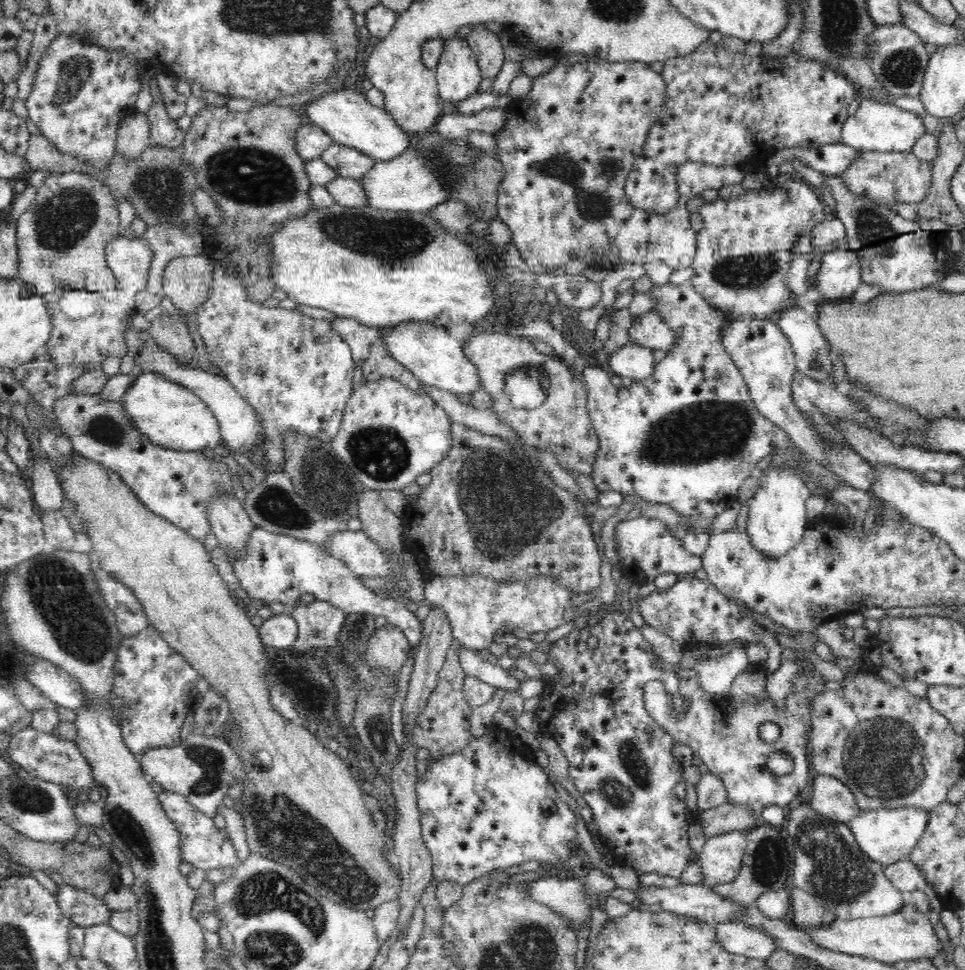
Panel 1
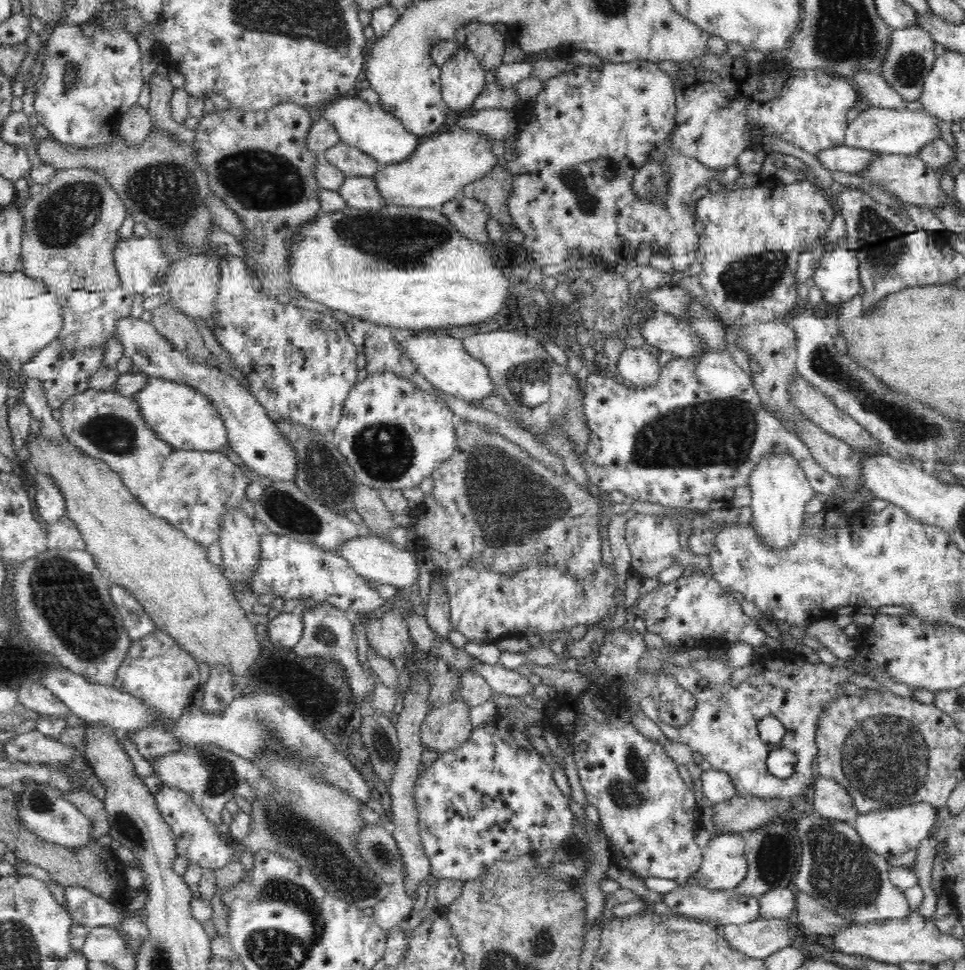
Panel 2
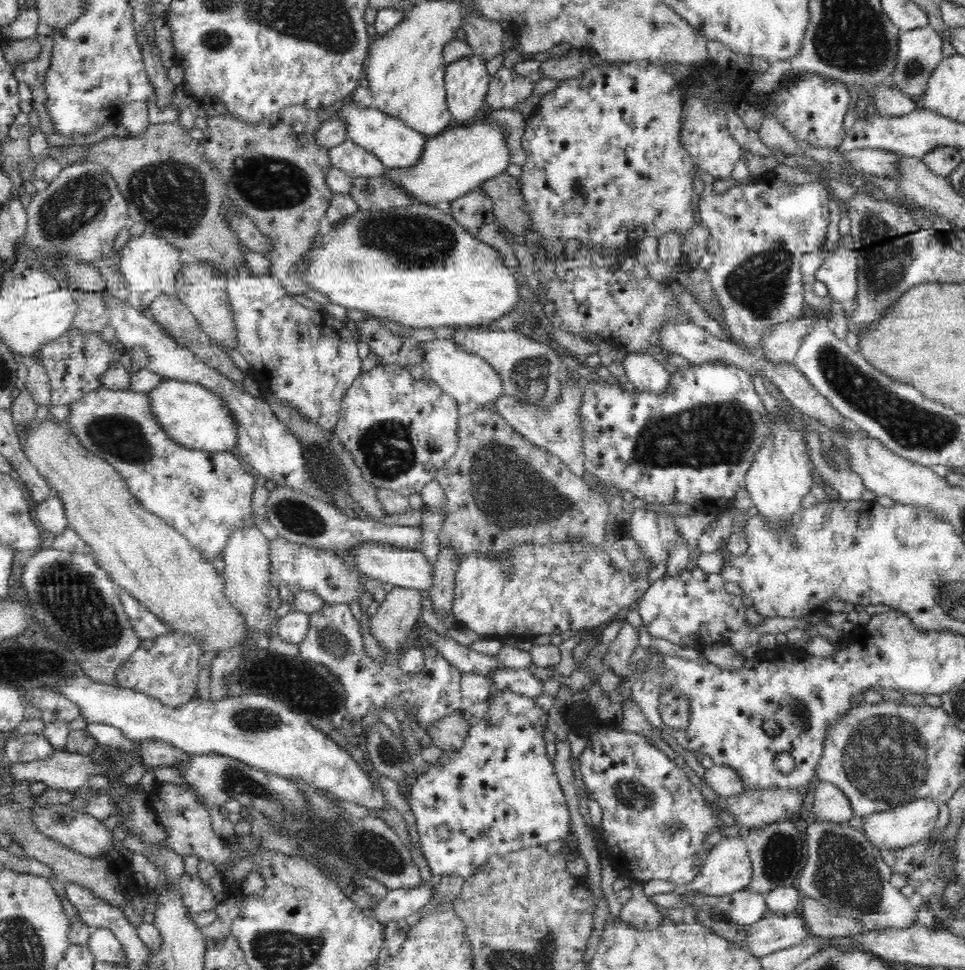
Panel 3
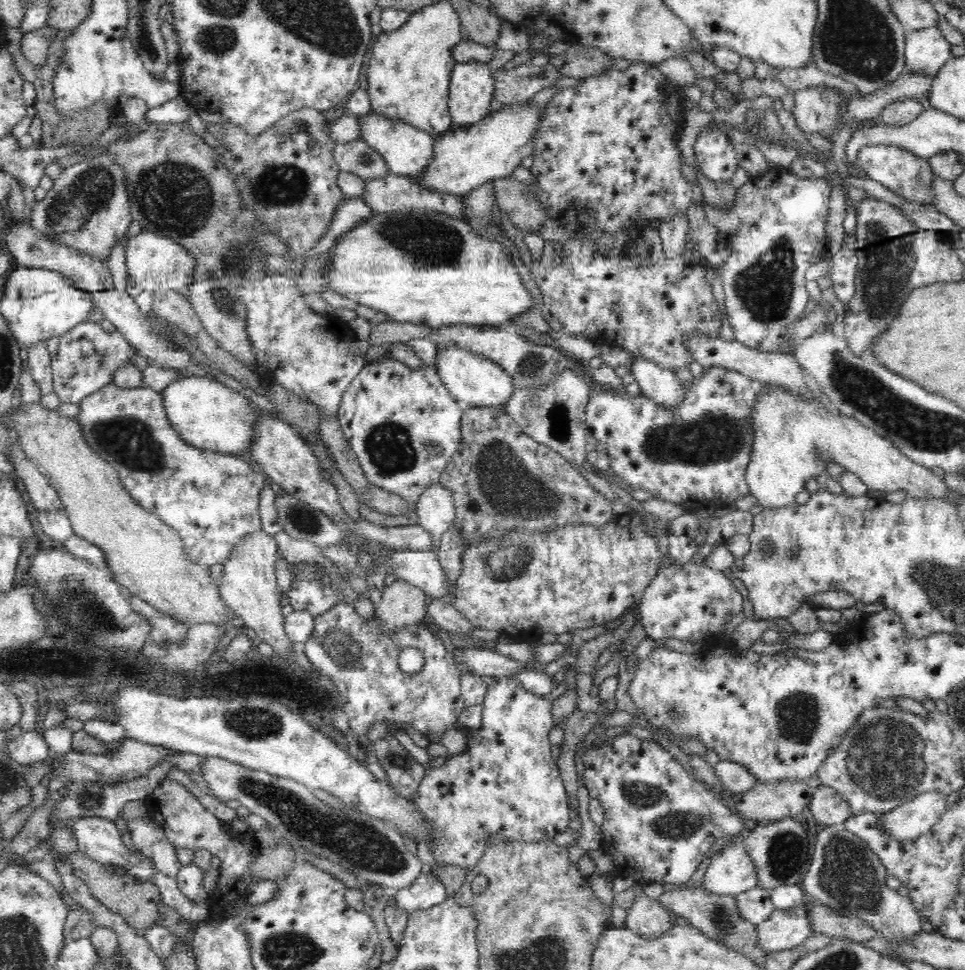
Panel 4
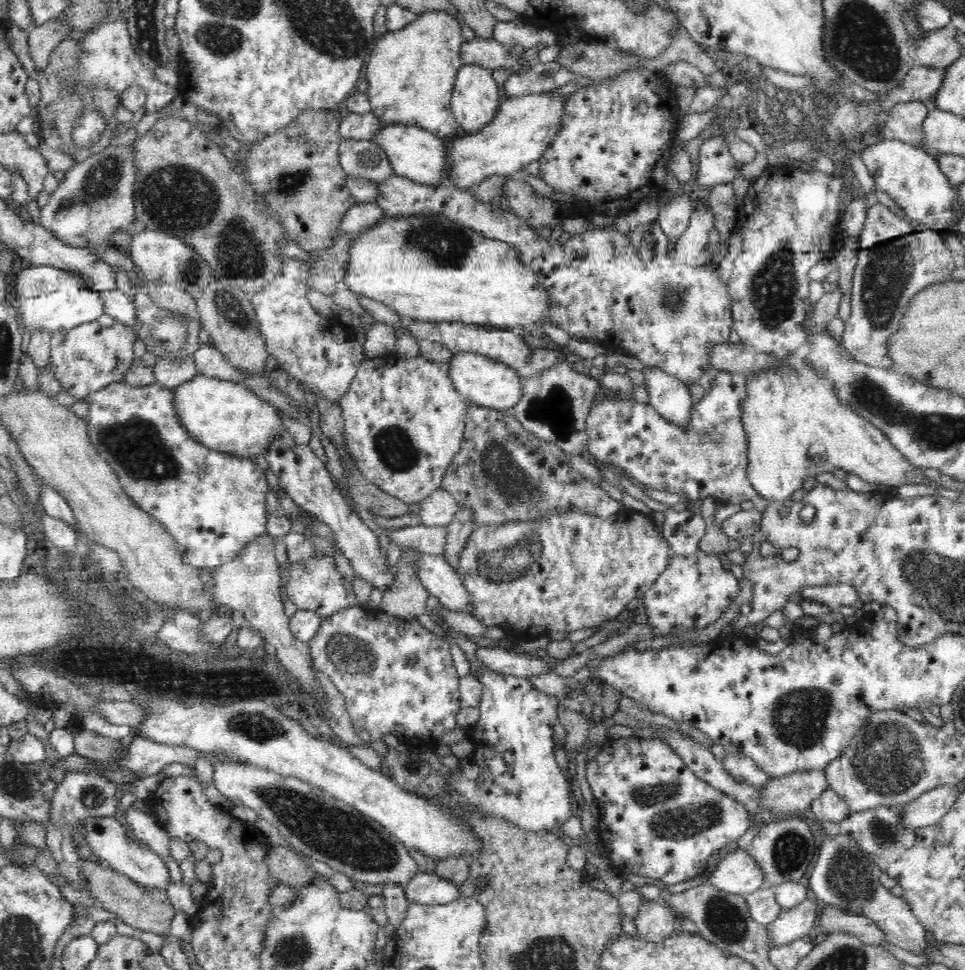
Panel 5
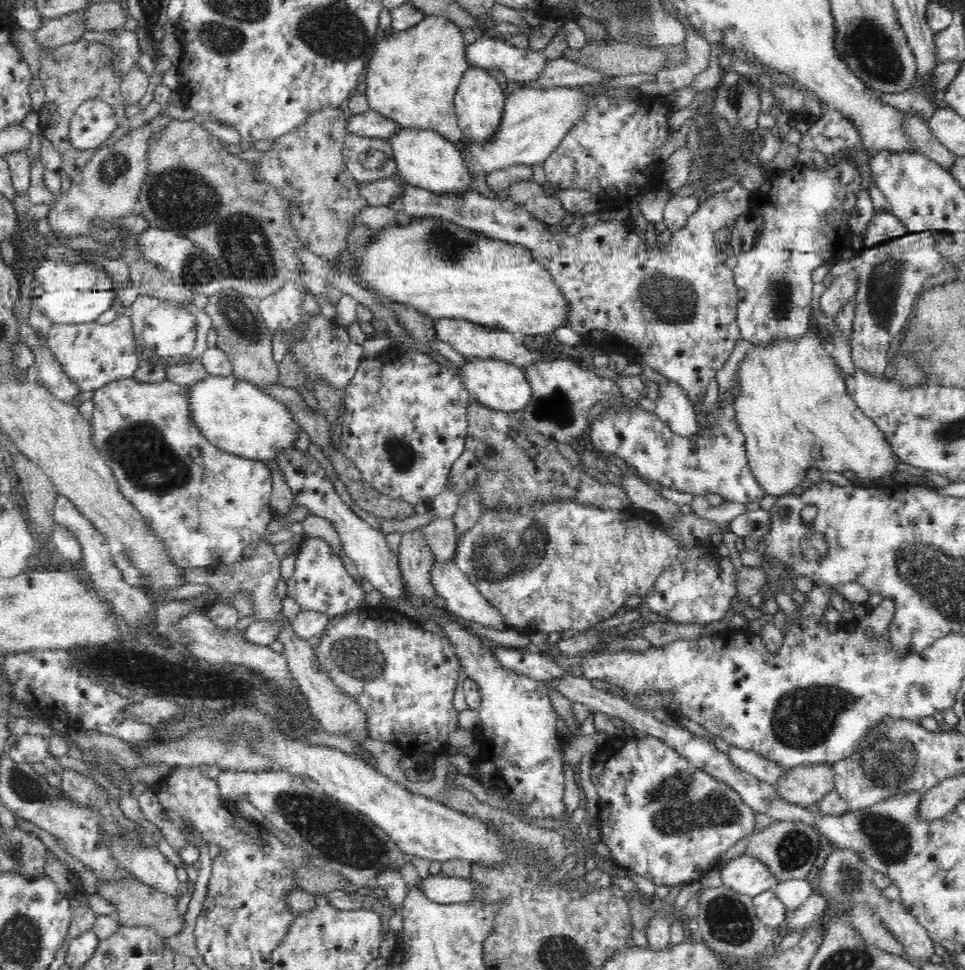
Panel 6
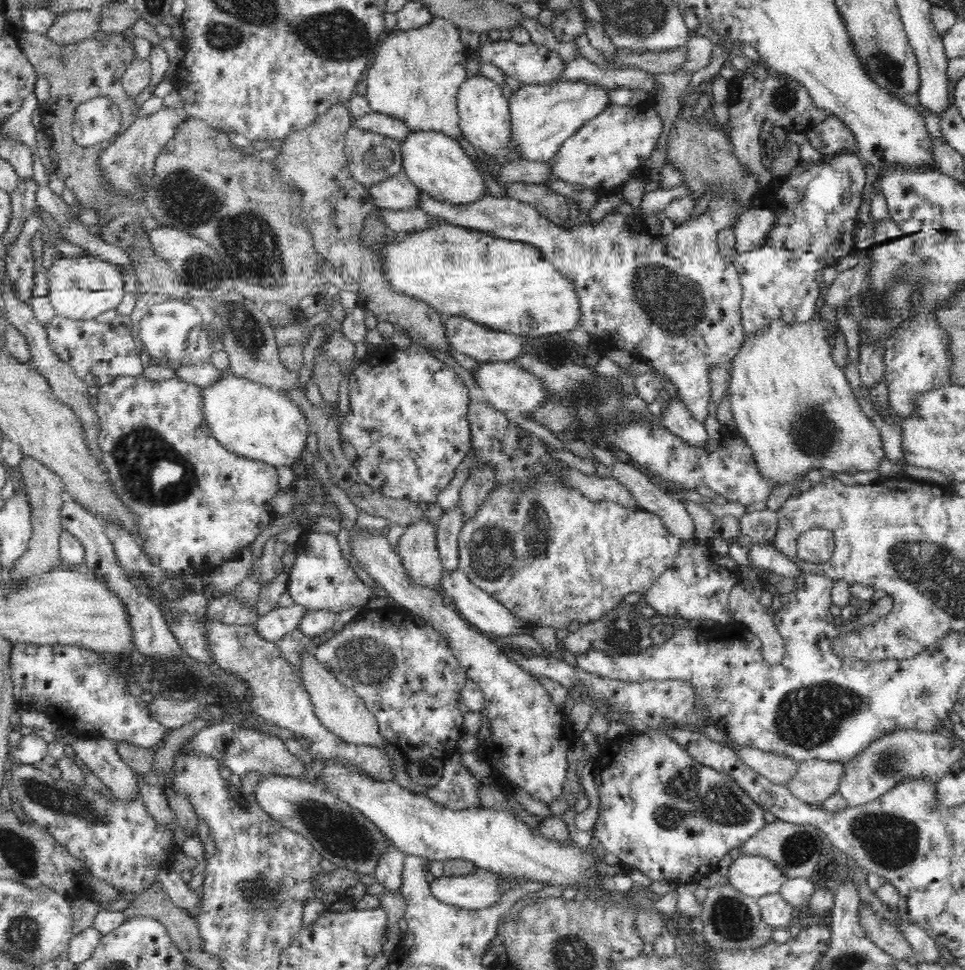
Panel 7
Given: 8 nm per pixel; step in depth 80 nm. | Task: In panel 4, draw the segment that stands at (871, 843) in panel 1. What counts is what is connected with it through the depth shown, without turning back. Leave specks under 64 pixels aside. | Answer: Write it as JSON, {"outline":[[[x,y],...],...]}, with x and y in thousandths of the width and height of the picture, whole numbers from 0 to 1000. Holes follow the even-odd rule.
{"outline":[[[976,815],[952,819],[943,827],[916,838],[911,849],[932,866],[947,866],[974,846],[982,833],[982,820]]]}

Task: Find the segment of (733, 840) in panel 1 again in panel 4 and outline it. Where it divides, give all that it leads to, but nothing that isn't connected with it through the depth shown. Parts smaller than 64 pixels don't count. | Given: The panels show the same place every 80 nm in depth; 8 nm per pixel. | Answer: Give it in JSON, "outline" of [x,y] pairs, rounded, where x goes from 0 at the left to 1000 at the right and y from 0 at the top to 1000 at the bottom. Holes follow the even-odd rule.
{"outline":[[[771,867],[754,868],[740,881],[727,913],[744,923],[764,923],[785,914],[785,897],[773,877]]]}

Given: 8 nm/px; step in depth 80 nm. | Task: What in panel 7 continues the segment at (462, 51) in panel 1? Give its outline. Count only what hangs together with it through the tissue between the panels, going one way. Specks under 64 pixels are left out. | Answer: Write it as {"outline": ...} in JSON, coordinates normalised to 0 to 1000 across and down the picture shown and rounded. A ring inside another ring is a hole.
{"outline":[[[494,76],[479,86],[475,97],[475,118],[479,140],[491,153],[513,165],[514,169],[520,171],[544,163],[539,151],[532,144],[528,101],[524,101],[518,88],[510,81]]]}

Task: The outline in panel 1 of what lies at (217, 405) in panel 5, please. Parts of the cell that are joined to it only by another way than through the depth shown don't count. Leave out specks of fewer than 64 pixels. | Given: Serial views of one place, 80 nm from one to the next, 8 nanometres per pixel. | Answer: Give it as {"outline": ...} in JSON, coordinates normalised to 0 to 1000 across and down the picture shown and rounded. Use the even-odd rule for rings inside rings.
{"outline":[[[149,382],[125,412],[140,439],[158,456],[181,465],[220,464],[230,458],[227,434],[217,420],[195,400],[168,388]]]}

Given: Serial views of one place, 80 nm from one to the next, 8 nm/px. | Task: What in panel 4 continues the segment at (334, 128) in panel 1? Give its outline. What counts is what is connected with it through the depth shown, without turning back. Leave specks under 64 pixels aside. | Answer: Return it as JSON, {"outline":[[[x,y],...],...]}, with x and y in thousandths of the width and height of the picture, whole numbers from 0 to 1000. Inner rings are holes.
{"outline":[[[387,115],[371,121],[375,123],[375,144],[379,144],[400,164],[404,178],[426,184],[437,184],[444,179],[446,175],[444,171],[452,163],[453,144],[450,139],[425,130],[419,125],[398,122]]]}

